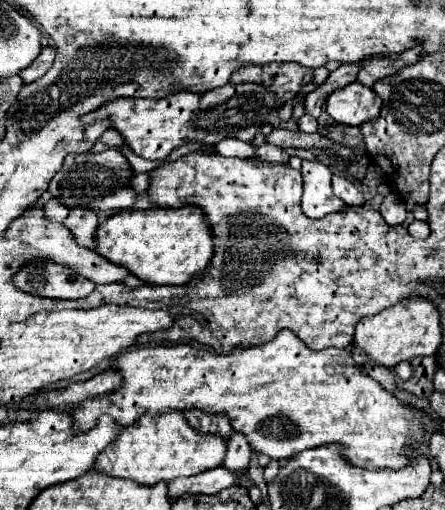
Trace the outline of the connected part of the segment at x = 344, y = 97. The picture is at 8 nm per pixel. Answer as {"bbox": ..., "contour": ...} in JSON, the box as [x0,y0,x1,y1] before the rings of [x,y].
{"bbox":[325,81,381,125],"contour":[[[357,81],[335,89],[325,103],[327,113],[343,125],[361,125],[369,119],[375,119],[381,111],[381,97]]]}

